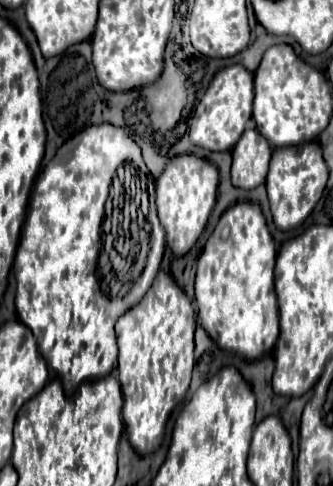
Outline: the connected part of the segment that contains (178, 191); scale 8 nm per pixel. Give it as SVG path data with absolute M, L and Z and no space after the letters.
M195 155L173 157L161 177L157 179L157 211L161 225L167 233L167 245L177 255L183 257L191 251L199 235L203 233L211 209L217 199L217 167Z

